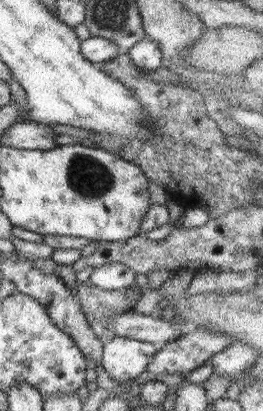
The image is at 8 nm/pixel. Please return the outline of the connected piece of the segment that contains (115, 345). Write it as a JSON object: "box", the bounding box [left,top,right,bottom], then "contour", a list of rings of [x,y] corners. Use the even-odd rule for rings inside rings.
{"box":[101,336,157,386],"contour":[[[115,336],[104,342],[101,365],[120,386],[137,379],[146,371],[157,352],[156,345],[152,343]]]}

